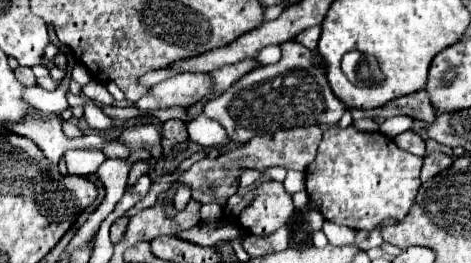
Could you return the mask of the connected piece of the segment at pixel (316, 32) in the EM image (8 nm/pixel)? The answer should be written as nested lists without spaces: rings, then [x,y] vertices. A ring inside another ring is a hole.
[[[314,26],[314,28],[308,28],[308,30],[300,32],[300,34],[296,36],[296,42],[300,42],[302,46],[306,46],[306,48],[310,48],[310,50],[316,50],[318,38],[320,38],[320,26]]]

